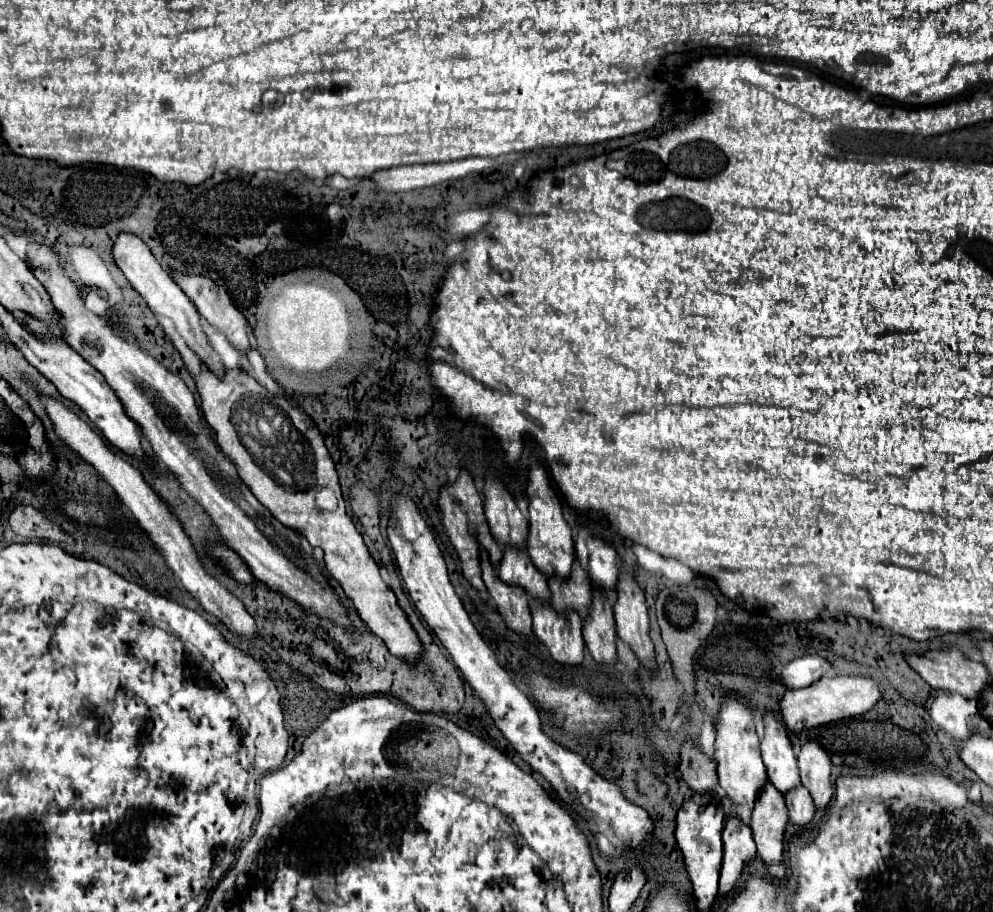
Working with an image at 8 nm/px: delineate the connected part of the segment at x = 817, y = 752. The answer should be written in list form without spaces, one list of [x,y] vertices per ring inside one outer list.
[[[807,741],[801,745],[797,761],[801,769],[801,783],[809,789],[815,807],[825,809],[833,797],[831,761],[827,751],[821,749],[815,741]]]

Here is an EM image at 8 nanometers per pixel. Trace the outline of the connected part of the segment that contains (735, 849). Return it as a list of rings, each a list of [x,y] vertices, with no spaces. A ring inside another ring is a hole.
[[[729,817],[723,829],[723,867],[719,879],[719,891],[729,893],[737,879],[743,873],[743,867],[749,865],[755,857],[755,841],[751,827],[745,825],[739,817]]]

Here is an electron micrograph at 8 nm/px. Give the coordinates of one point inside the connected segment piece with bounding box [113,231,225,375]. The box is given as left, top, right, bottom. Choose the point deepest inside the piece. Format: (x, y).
(132, 256)

